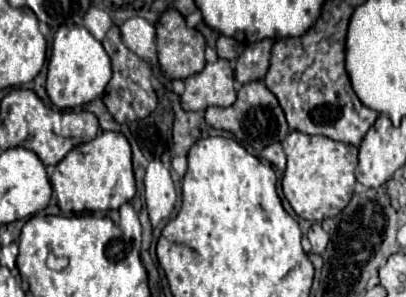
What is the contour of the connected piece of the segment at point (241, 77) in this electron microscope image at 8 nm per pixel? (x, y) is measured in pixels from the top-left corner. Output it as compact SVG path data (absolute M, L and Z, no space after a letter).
M271 38L249 44L243 54L237 58L237 66L235 66L235 78L241 84L253 82L253 80L263 80L269 68L269 56L271 56L271 48L273 48Z

